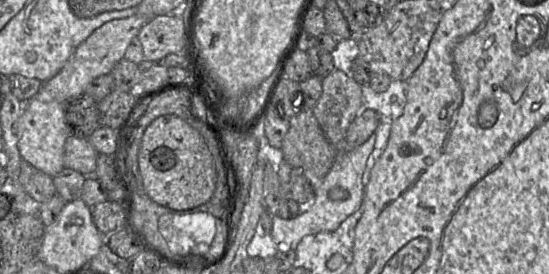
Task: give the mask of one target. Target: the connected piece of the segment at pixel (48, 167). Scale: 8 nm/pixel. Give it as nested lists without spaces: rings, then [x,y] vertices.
[[[34,97],[24,104],[17,122],[18,148],[22,159],[51,177],[64,168],[64,145],[69,136],[65,120],[65,104],[44,102]]]

